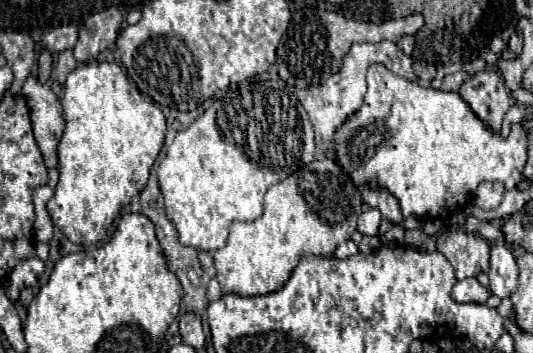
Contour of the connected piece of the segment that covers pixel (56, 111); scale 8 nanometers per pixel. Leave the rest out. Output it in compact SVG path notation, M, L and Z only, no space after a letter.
M34 76L24 80L22 94L30 108L34 138L40 146L40 152L44 154L44 162L50 168L58 166L56 148L66 124L62 118L62 104L58 96L48 86L40 84Z

